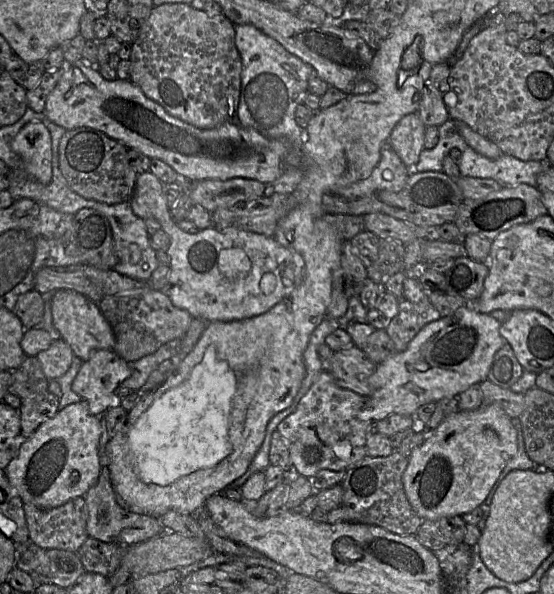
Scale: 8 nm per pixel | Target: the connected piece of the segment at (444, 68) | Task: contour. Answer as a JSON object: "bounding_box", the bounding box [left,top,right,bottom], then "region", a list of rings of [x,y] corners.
{"bounding_box":[418,62,451,127],"region":[[[444,62],[432,65],[431,69],[430,77],[424,82],[421,90],[418,113],[426,127],[439,127],[450,118],[444,103],[444,94],[449,90],[451,67]]]}

